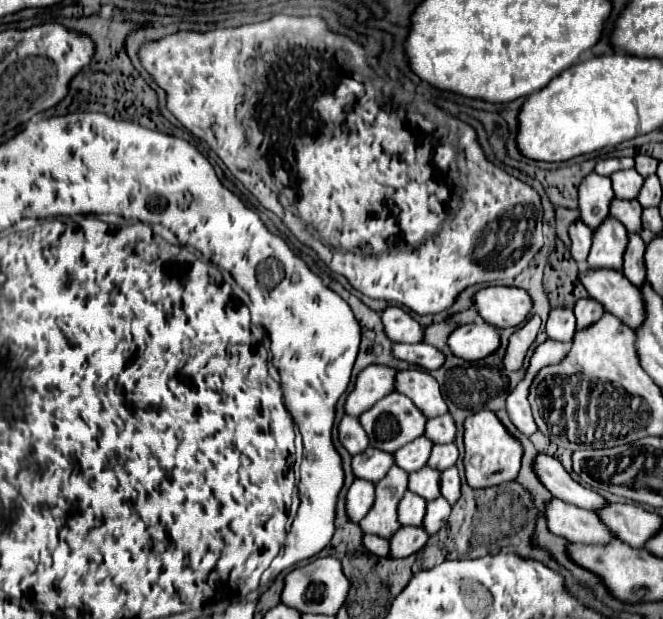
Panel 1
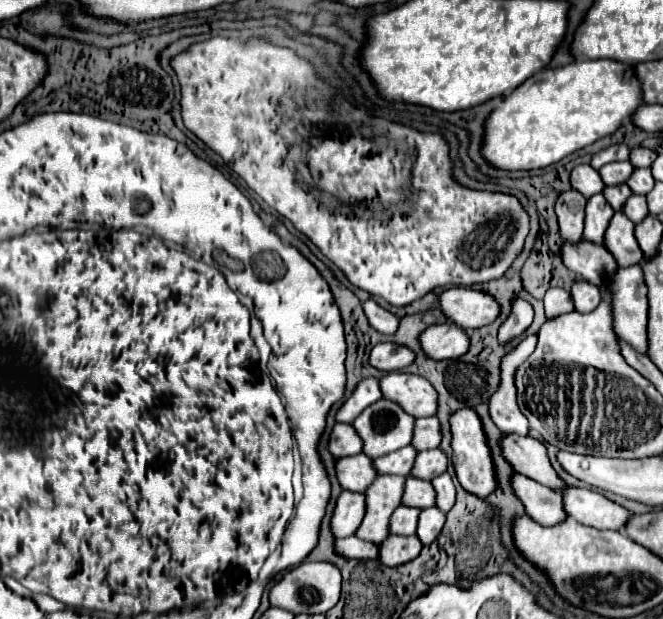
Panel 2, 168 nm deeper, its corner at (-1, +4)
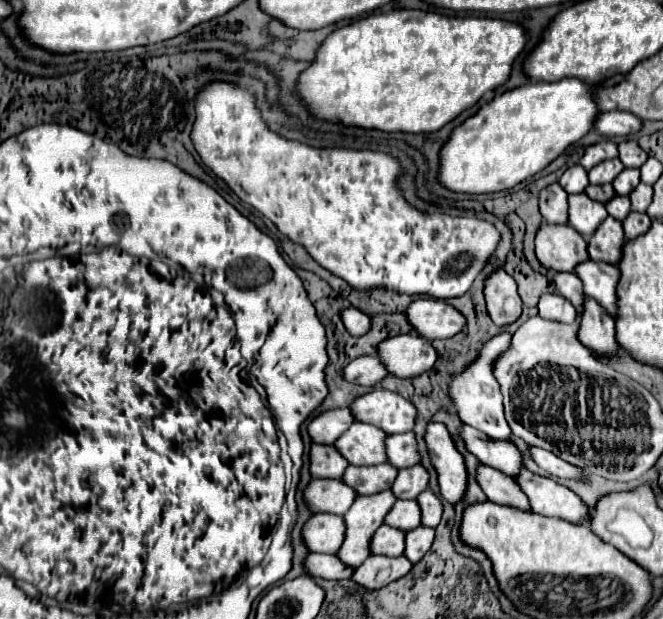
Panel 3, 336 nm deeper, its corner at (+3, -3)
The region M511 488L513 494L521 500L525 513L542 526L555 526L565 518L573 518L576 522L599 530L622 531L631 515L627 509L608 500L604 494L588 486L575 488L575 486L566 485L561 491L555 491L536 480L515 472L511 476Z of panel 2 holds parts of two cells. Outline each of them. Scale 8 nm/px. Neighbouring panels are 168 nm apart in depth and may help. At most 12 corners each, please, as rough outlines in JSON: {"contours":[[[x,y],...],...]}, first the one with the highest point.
{"contours":[[[515,472],[513,494],[542,526],[565,520],[560,491]],[[588,486],[560,493],[567,517],[622,531],[627,509]]]}

